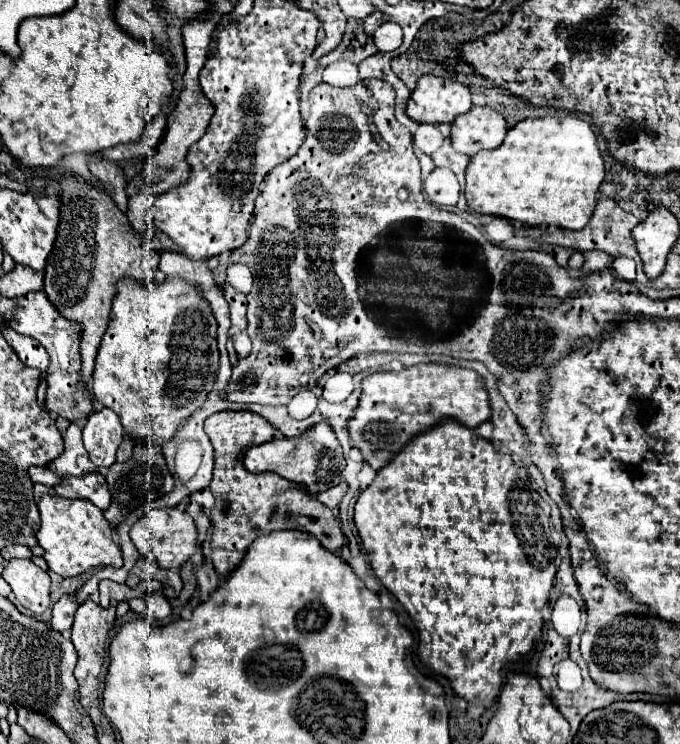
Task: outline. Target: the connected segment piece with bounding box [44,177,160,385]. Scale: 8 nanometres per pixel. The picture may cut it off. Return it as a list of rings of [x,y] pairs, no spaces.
[[[66,177],[60,185],[60,193],[62,221],[54,251],[50,253],[44,271],[44,291],[64,319],[82,325],[80,381],[90,385],[96,351],[108,327],[118,281],[130,277],[134,281],[142,281],[144,285],[152,285],[154,273],[158,271],[160,253],[152,241],[140,239],[132,231],[126,215],[106,193],[96,191],[86,181],[78,177]]]

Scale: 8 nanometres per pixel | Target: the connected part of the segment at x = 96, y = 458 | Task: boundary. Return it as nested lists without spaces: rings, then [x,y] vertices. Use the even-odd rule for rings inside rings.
[[[100,409],[88,415],[88,423],[84,427],[84,447],[96,467],[110,467],[116,461],[116,449],[122,439],[122,423],[112,409]]]

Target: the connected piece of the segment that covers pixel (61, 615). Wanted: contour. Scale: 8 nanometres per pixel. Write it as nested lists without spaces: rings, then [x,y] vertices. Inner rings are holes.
[[[62,595],[52,609],[52,623],[50,627],[54,627],[56,631],[64,633],[66,629],[72,627],[74,623],[74,611],[78,609],[78,601],[74,599],[74,595]]]

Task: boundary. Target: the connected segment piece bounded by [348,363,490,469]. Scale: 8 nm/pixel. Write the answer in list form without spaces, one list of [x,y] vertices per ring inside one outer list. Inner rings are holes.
[[[420,363],[400,373],[374,373],[362,381],[360,405],[348,431],[352,445],[364,453],[364,461],[380,469],[414,435],[436,425],[440,417],[454,417],[466,427],[478,427],[490,419],[490,401],[476,371],[456,365]]]

